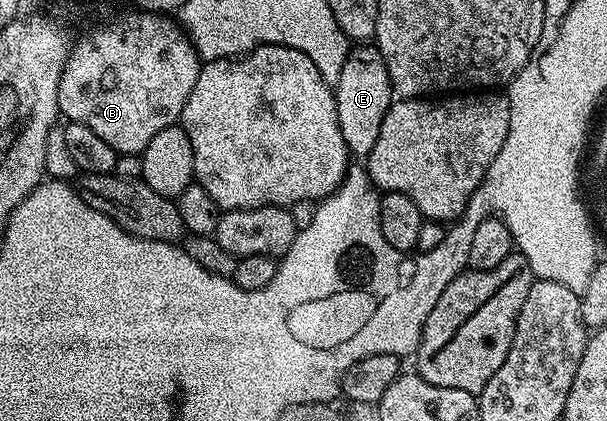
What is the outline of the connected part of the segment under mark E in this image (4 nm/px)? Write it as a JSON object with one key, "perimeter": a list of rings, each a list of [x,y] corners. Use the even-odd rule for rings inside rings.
{"perimeter":[[[356,44],[348,51],[346,64],[342,64],[342,76],[334,83],[336,107],[338,108],[338,128],[342,128],[342,140],[346,140],[349,155],[367,156],[378,144],[378,132],[386,112],[394,101],[390,76],[380,51],[372,44]]]}

